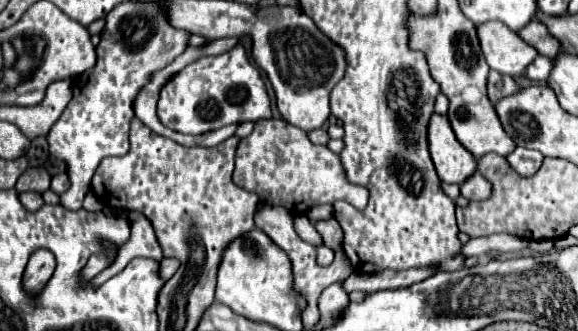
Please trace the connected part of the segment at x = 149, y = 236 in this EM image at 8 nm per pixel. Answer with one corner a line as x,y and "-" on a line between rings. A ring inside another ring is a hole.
139,211
129,213
127,219
131,221
131,237
129,237
129,243
125,243
125,249
121,249
121,259
117,259
117,263
111,265
113,273
121,271
133,257
163,259
163,249
157,241
151,221

